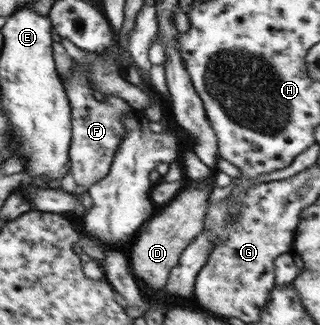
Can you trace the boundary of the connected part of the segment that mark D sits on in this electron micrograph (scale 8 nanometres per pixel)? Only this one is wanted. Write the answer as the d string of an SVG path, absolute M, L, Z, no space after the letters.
M214 176L209 181L187 181L179 193L165 204L164 209L140 228L128 255L132 274L140 278L146 287L154 291L162 290L172 269L178 265L181 253L203 232L204 218L209 206L208 199L215 186Z

